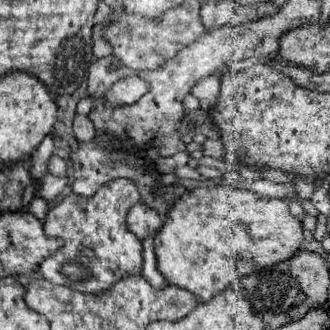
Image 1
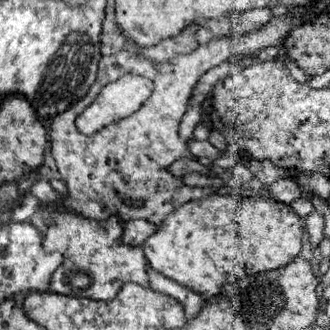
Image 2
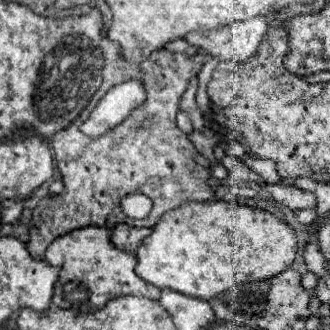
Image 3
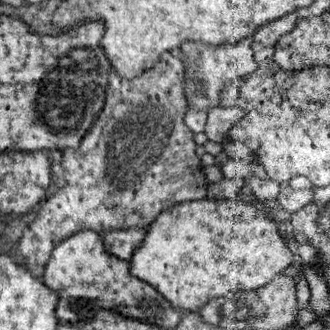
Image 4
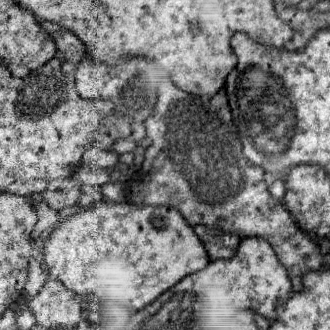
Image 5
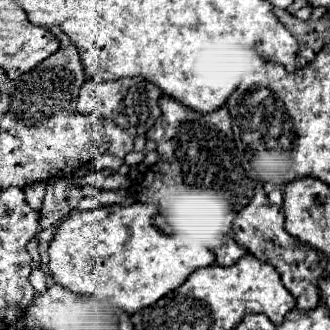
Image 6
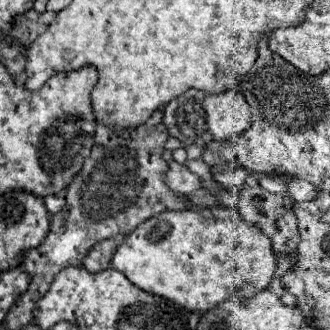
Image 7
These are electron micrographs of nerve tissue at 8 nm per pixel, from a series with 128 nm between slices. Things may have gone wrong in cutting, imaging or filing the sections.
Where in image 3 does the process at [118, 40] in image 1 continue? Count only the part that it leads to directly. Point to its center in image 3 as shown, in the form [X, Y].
[179, 45]

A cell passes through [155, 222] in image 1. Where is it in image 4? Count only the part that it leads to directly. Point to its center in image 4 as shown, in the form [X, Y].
[120, 244]

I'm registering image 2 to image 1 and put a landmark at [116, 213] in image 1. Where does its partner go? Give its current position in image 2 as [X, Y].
[115, 216]

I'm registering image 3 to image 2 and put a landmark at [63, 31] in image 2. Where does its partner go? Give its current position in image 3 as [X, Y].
[55, 30]

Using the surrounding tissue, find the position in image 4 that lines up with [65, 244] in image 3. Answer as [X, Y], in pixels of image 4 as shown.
[66, 246]

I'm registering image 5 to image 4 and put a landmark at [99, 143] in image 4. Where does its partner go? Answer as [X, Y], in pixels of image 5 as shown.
[234, 140]

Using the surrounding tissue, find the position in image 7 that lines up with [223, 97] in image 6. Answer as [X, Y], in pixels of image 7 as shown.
[106, 97]

